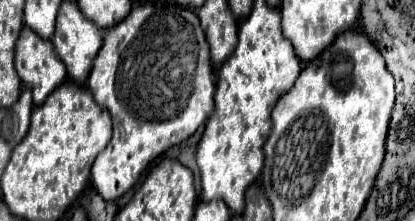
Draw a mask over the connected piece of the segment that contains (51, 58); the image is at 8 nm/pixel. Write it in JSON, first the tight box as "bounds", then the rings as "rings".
{"bounds":[16,26,66,104],"rings":[[[28,26],[22,28],[16,42],[16,72],[22,84],[32,88],[34,104],[42,104],[46,96],[66,80],[66,68],[50,40],[40,38]]]}

